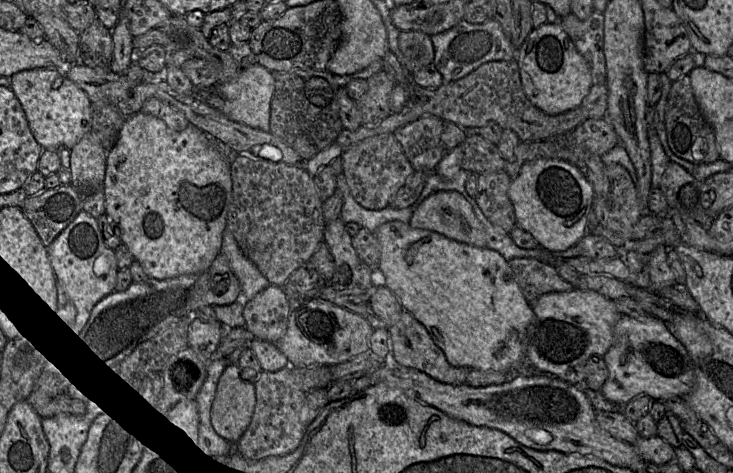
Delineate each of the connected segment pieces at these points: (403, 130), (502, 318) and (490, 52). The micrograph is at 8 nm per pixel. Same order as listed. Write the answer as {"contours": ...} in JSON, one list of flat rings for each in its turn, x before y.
{"contours":[[[423,116,399,127,394,136,415,171,435,172,438,163,465,140,467,131,437,116]],[[398,220,380,225,374,234,380,245,378,279,382,278,383,285,398,298,403,309,411,313,427,329,435,344,443,351,452,366,503,372,516,372,520,370,526,363,528,328,534,319,534,312,532,306,521,292,513,271,505,258,487,247,478,248,457,242,436,232,412,228,408,223]],[[493,18,481,24,472,24,462,19,449,30,431,36,431,40,435,51,432,65,441,73,444,82,461,79,489,61,515,59,517,51,500,23]]]}

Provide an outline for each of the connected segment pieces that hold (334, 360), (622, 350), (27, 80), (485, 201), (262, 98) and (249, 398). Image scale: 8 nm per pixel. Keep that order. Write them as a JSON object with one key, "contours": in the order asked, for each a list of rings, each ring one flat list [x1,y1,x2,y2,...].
{"contours":[[[319,298,312,299,306,305,291,312,285,335,279,339,275,346,287,357,294,368,304,368,319,365,338,365,352,358,370,351,370,338,374,328,360,315,345,308]],[[622,315,614,328,613,343,603,357,609,376,600,392,606,400,617,405,625,405,640,395,648,395,665,401,673,396,684,397,694,387,694,364,685,347,672,335,666,323,656,317,635,319]],[[26,69,10,79,10,88,22,105,29,128,44,149,71,149,91,131,92,103,85,91,67,78,65,69]],[[505,170,480,174,474,197,484,216,508,235,516,226,514,207,508,197,511,180]],[[258,63,242,69,238,77,219,83,219,95,224,100,221,112,229,119,265,132,270,131,271,100,275,91,274,74]],[[229,364,221,375,211,409,211,423,223,438,236,444,247,430,256,405,255,383,242,378,237,364]]]}

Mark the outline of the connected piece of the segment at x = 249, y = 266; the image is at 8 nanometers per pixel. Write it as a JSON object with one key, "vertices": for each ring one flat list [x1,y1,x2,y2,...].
{"vertices":[[227,228,223,234,221,253,226,256,232,272,240,282,243,301,250,301,271,285,255,264,244,255]]}

